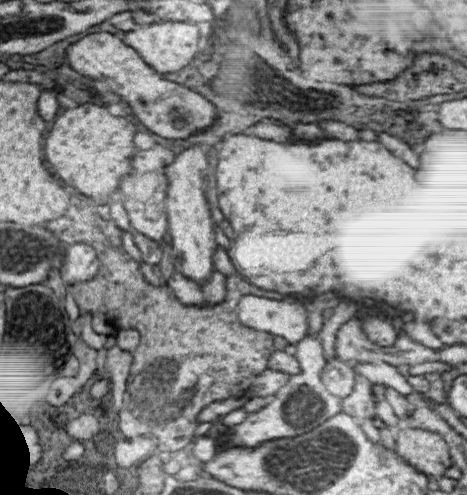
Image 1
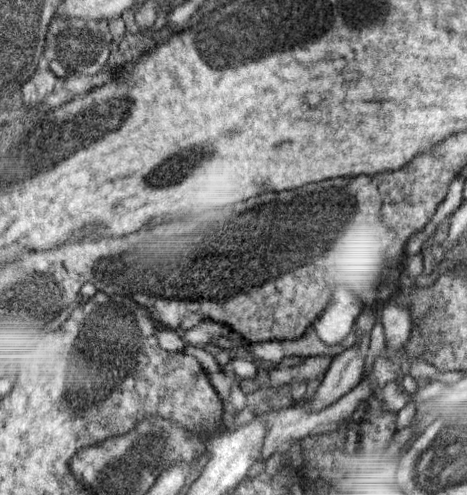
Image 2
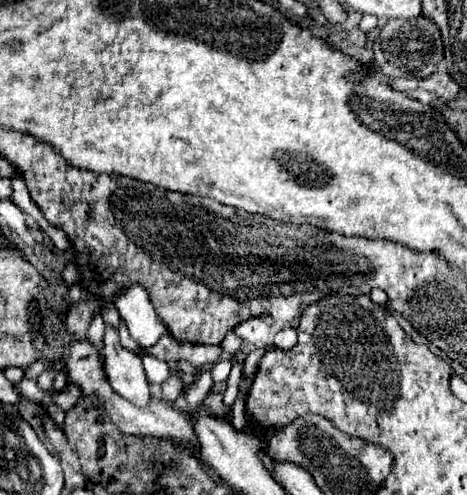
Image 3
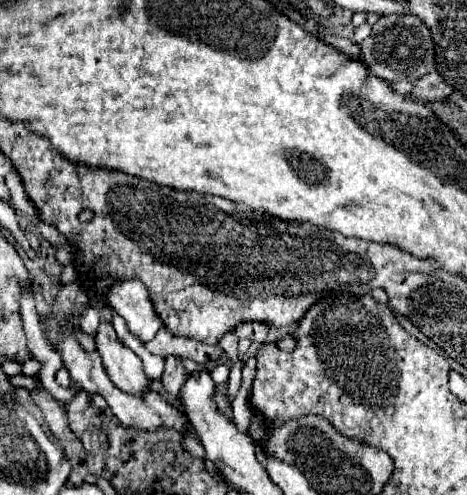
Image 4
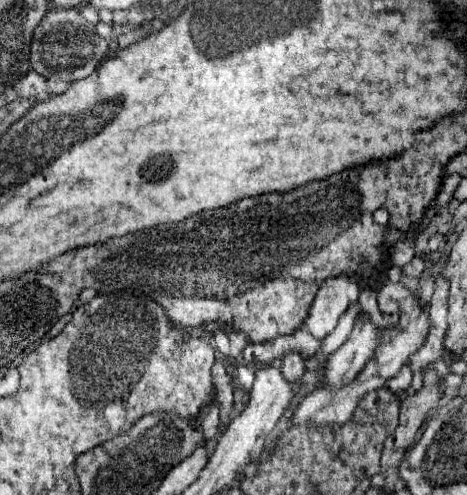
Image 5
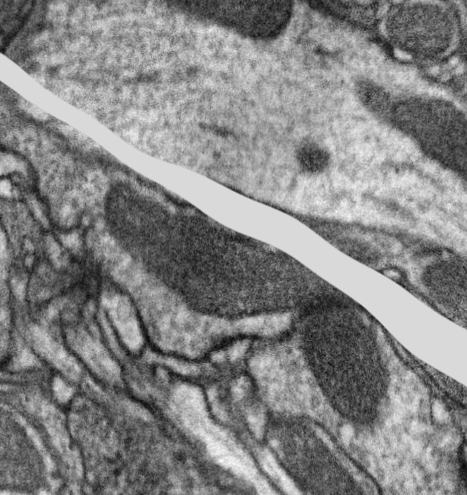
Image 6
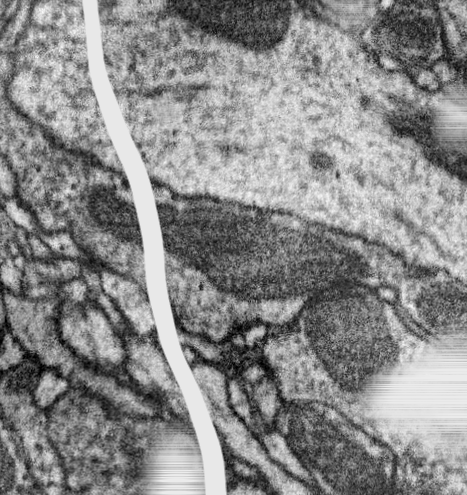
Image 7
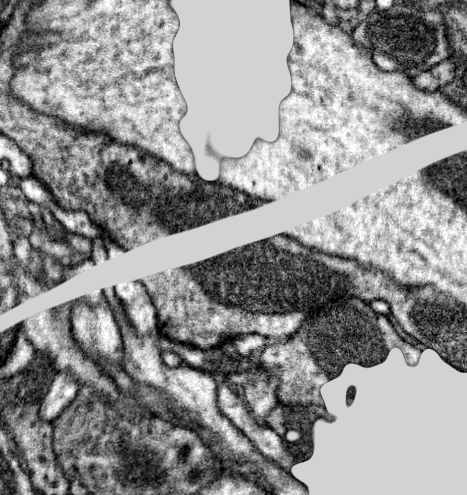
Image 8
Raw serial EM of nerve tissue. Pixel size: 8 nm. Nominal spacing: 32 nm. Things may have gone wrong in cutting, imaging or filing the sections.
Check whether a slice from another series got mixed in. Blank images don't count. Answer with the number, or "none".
1

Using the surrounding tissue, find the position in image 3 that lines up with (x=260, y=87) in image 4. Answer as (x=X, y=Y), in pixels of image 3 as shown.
(x=262, y=90)

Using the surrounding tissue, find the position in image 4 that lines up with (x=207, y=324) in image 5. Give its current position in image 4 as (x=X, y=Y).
(x=259, y=324)

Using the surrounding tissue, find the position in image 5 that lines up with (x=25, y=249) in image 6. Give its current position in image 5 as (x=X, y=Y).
(x=440, y=247)

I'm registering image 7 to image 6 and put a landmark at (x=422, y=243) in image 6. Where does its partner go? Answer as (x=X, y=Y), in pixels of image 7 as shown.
(x=421, y=261)

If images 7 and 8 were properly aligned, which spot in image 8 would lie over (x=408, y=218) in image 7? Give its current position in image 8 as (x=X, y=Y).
(x=399, y=238)

